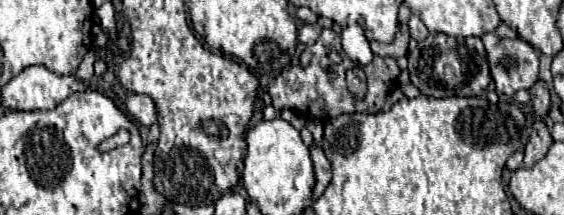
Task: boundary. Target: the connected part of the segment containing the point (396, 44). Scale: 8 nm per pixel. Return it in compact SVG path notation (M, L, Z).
M403 24L399 28L399 32L395 34L395 40L389 42L389 44L383 44L383 42L371 42L371 50L373 54L377 56L391 56L391 58L399 58L399 56L405 56L407 54L407 42L409 42L409 26Z

